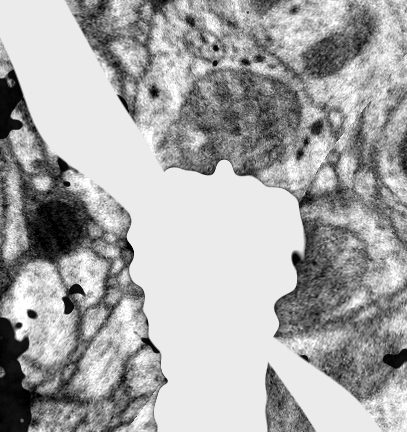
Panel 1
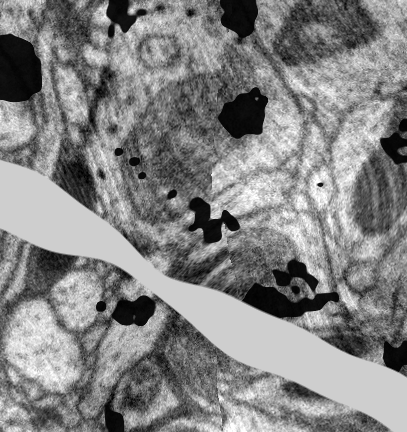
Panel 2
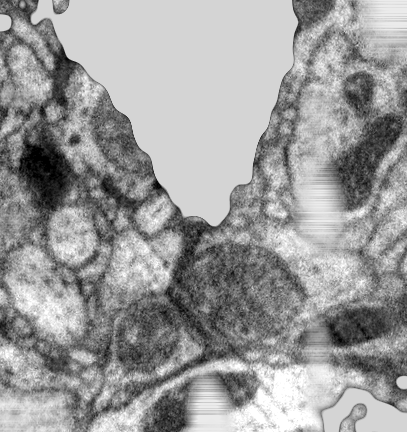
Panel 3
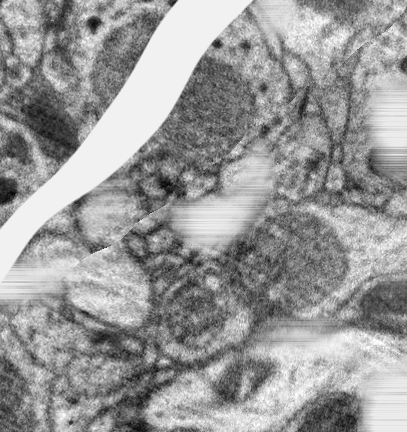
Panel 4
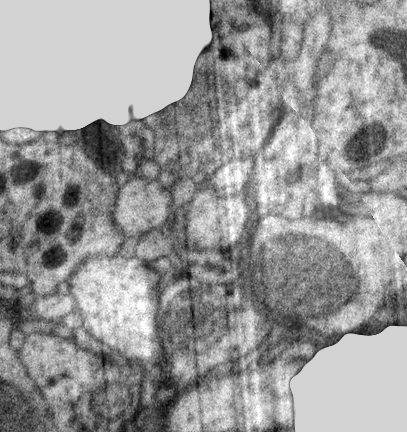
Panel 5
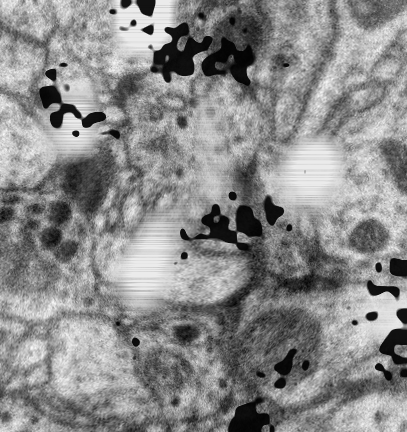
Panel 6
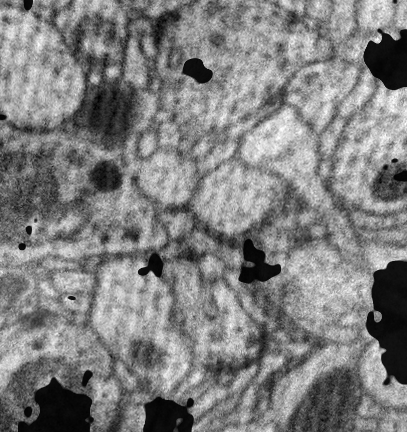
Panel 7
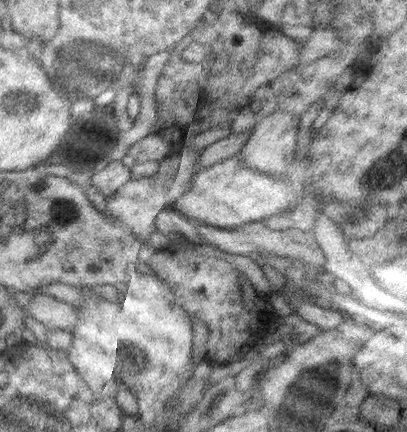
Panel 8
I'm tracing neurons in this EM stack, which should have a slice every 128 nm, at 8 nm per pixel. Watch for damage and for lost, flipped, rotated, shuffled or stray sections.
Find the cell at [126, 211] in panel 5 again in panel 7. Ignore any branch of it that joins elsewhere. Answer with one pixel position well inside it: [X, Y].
[171, 180]

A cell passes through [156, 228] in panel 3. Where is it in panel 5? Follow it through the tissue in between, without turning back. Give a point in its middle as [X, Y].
[232, 179]

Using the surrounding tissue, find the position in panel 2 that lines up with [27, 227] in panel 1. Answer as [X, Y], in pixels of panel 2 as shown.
[19, 247]

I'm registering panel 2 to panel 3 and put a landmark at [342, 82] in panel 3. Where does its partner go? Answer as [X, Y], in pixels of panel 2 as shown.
[395, 97]

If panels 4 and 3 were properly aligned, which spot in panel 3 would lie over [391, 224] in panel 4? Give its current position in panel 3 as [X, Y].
[354, 253]

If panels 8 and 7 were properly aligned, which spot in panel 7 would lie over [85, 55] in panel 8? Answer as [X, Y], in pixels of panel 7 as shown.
[102, 21]

